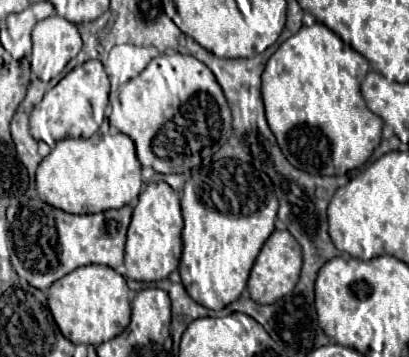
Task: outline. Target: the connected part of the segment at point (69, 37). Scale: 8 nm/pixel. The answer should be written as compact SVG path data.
M49 16L41 20L39 24L35 24L31 36L33 36L31 70L43 82L49 82L51 78L60 76L67 62L77 56L83 44L77 26L61 16Z

